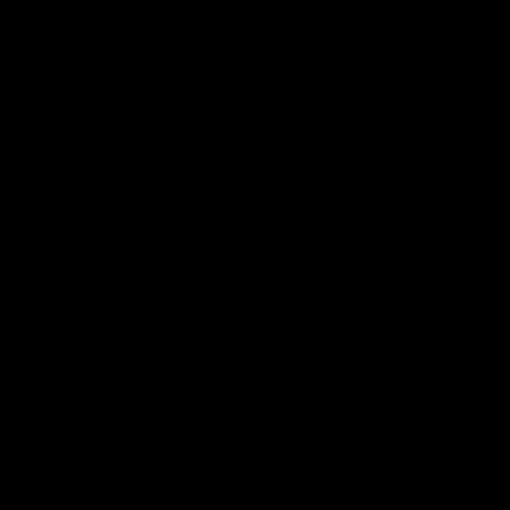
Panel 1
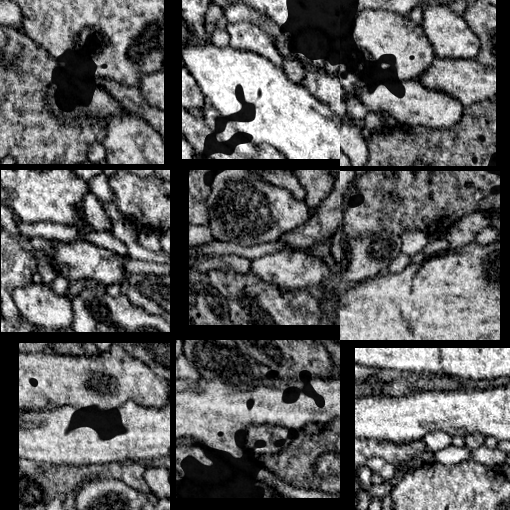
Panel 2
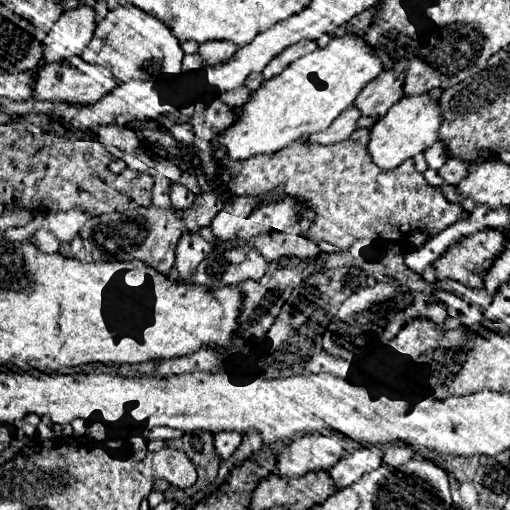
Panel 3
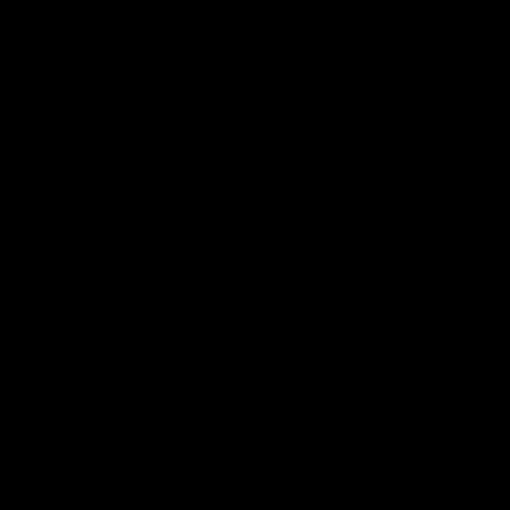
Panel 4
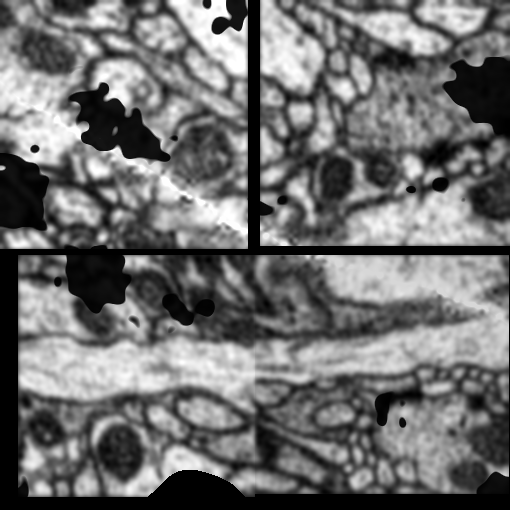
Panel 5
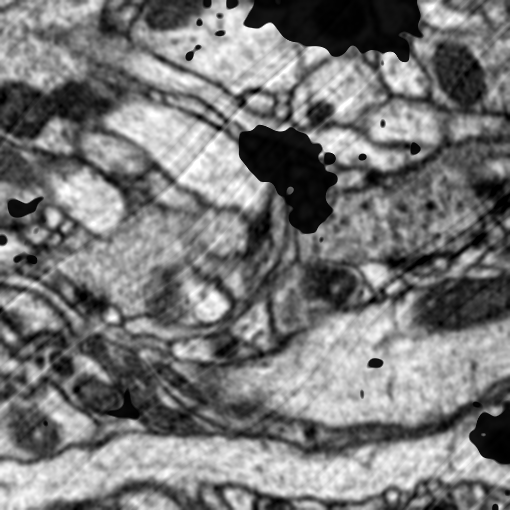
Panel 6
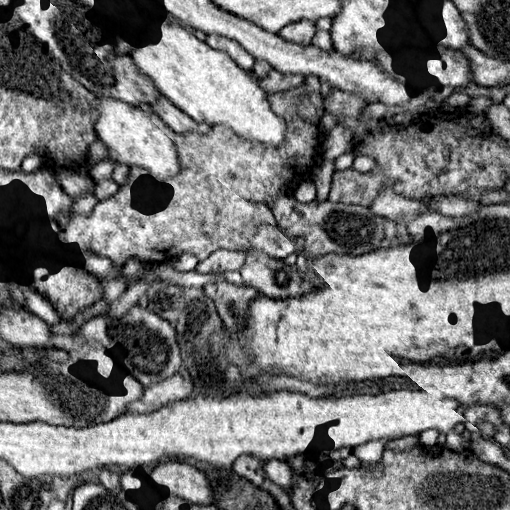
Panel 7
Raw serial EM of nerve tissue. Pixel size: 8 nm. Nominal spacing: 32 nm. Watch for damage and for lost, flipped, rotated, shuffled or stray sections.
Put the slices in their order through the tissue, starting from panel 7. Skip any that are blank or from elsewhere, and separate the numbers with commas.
7, 3, 6, 5, 2

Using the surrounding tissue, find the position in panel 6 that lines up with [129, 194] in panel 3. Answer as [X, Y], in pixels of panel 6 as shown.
[315, 242]

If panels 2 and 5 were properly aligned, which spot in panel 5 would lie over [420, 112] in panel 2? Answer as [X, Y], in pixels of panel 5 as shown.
[417, 45]

